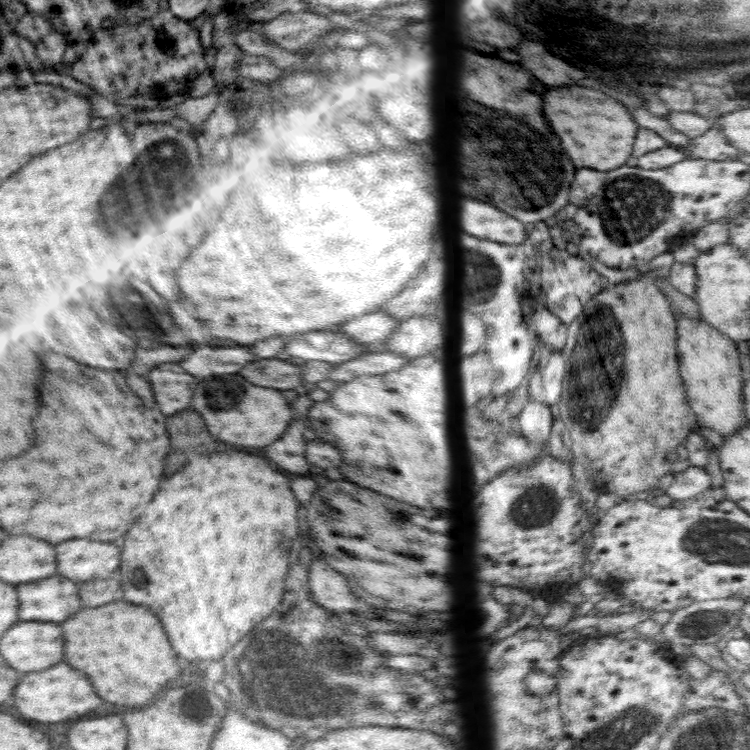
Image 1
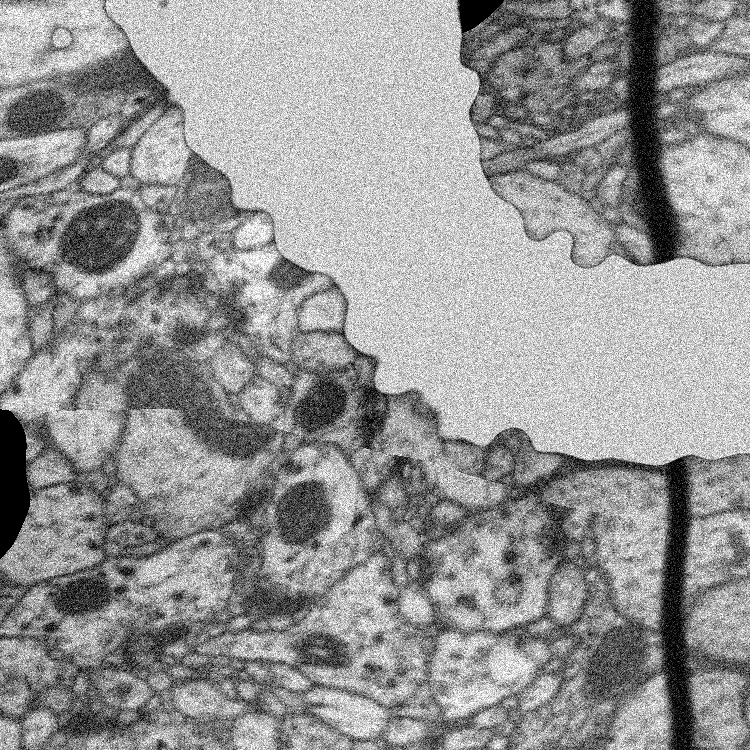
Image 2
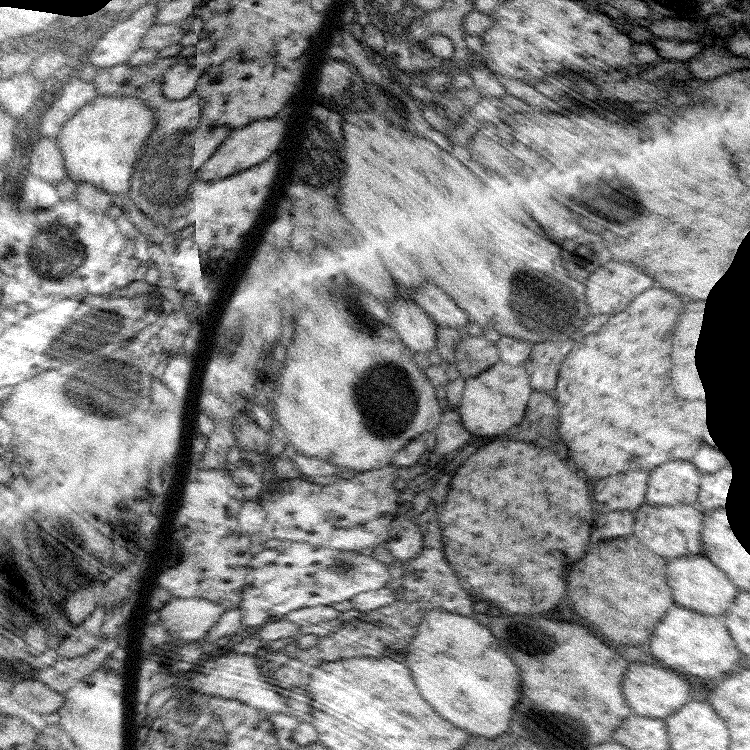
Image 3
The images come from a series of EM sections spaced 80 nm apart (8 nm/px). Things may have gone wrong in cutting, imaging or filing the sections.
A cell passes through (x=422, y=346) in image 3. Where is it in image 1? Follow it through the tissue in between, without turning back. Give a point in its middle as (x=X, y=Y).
(x=379, y=362)

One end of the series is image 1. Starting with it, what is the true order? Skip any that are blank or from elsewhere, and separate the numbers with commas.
1, 2, 3

